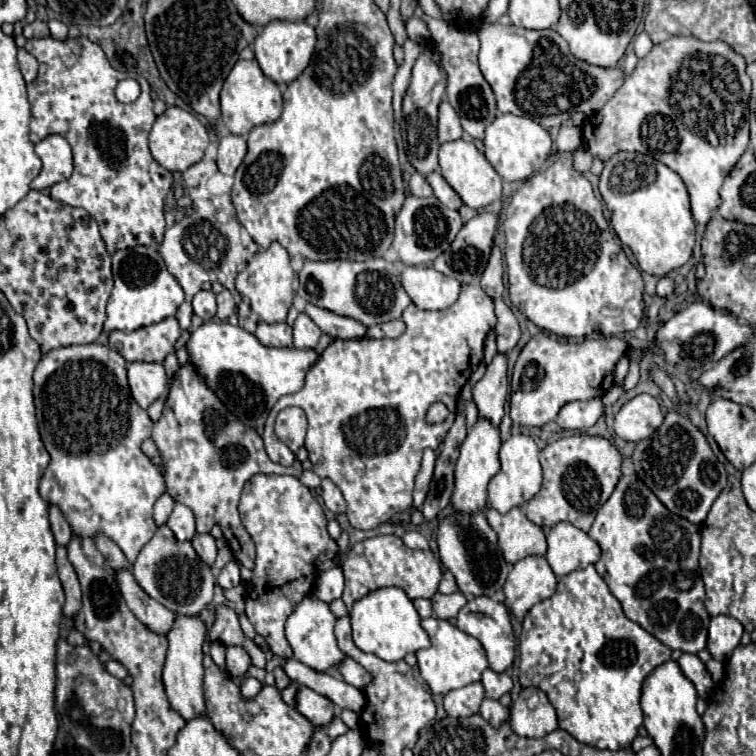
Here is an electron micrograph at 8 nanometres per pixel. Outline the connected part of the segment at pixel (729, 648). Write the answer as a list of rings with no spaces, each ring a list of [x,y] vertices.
[[[727,615],[711,617],[707,651],[711,653],[713,659],[725,663],[731,657],[733,649],[741,643],[741,635],[743,635],[743,625],[735,621],[735,617]]]

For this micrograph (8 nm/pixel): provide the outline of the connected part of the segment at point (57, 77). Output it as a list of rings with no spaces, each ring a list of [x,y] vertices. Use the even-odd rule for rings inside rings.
[[[49,35],[41,39],[27,39],[25,51],[29,51],[39,61],[39,75],[33,83],[27,85],[31,103],[31,141],[39,143],[39,139],[47,137],[49,133],[59,133],[69,141],[73,149],[73,173],[67,181],[61,181],[51,187],[51,197],[67,205],[87,209],[91,217],[99,223],[101,237],[111,255],[119,249],[135,245],[159,245],[165,233],[165,195],[171,191],[173,177],[165,167],[161,167],[153,159],[147,145],[147,135],[157,119],[157,115],[153,113],[149,83],[143,77],[137,77],[136,73],[120,73],[113,69],[103,49],[87,37],[55,39]],[[129,77],[141,85],[141,95],[137,101],[125,105],[117,101],[115,87],[120,80]]]

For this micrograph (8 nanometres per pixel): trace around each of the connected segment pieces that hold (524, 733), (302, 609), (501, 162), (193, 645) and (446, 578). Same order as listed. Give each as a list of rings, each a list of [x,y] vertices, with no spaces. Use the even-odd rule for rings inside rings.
[[[533,687],[523,689],[519,699],[511,705],[509,725],[519,737],[525,737],[525,739],[541,739],[541,737],[553,733],[555,729],[559,729],[555,709],[549,703],[547,695]],[[531,695],[539,697],[539,703],[533,709],[529,709],[529,705],[527,705]]]
[[[313,593],[303,597],[303,601],[295,603],[293,613],[287,617],[285,623],[285,637],[293,649],[293,657],[307,667],[321,671],[321,673],[333,673],[333,665],[343,661],[343,651],[337,647],[335,635],[333,635],[333,625],[335,625],[335,615],[329,611],[329,605],[319,601]]]
[[[511,113],[497,115],[497,119],[485,129],[483,143],[485,157],[505,181],[529,179],[531,173],[537,173],[551,155],[551,135],[547,133],[547,129],[541,127],[537,121],[531,121],[529,117],[517,117]]]
[[[201,615],[195,617],[175,617],[169,633],[169,649],[167,649],[167,663],[163,669],[163,683],[167,687],[169,705],[183,717],[193,719],[205,713],[205,699],[203,699],[203,643],[207,639],[207,625]]]
[[[445,569],[443,577],[441,577],[441,583],[439,583],[439,593],[455,593],[455,591],[457,591],[455,577]]]

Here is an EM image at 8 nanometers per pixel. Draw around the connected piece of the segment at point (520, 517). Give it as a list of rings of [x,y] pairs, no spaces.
[[[519,507],[505,515],[495,509],[487,509],[487,521],[499,537],[499,549],[503,549],[507,563],[517,563],[531,555],[545,555],[547,543],[543,529],[531,523]]]

